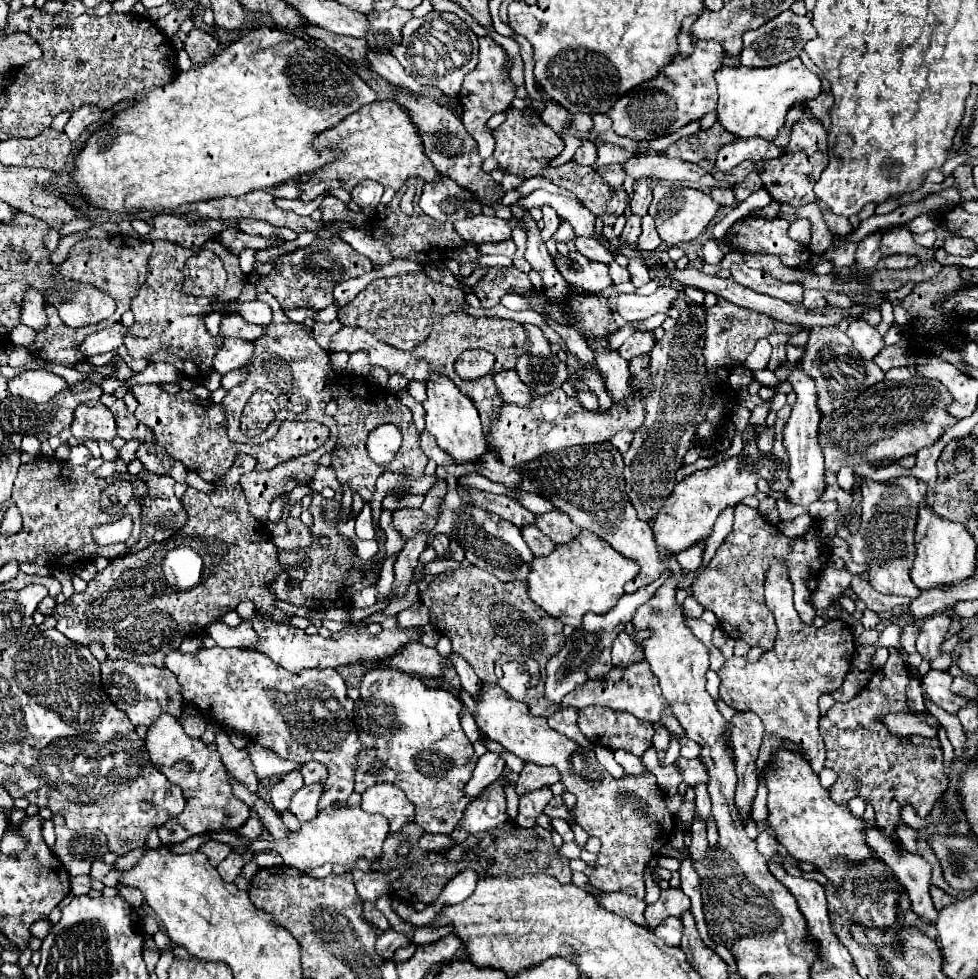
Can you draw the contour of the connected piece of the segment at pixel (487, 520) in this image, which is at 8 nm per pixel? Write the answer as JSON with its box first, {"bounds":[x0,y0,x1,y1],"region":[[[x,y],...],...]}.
{"bounds":[435,482,535,580],"region":[[[449,482],[449,490],[445,496],[445,506],[441,506],[441,518],[435,526],[435,532],[441,532],[453,540],[465,550],[465,558],[487,572],[491,572],[499,580],[525,580],[529,576],[529,562],[535,558],[529,550],[527,542],[521,536],[521,530],[513,526],[507,520],[497,518],[495,514],[489,514],[477,506],[465,506],[457,492],[457,482]]]}

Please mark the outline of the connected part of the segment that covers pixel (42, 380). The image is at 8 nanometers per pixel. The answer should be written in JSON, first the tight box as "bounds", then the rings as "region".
{"bounds":[7,370,69,402],"region":[[[27,370],[17,378],[7,382],[11,396],[21,396],[31,402],[47,402],[61,390],[67,390],[69,384],[51,372],[45,370]]]}

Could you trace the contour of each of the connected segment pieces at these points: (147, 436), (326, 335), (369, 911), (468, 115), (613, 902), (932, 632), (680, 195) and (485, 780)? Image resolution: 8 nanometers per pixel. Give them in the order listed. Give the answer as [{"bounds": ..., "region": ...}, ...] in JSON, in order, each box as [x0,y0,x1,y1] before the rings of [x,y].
[{"bounds":[101,394,155,444],"region":[[[103,394],[101,402],[105,406],[111,408],[111,412],[115,414],[117,420],[117,436],[121,436],[123,440],[137,440],[141,444],[145,442],[155,442],[153,434],[147,430],[147,426],[143,422],[137,422],[137,418],[127,410],[123,400],[115,400],[111,394]]]},{"bounds":[313,320,341,348],"region":[[[333,320],[333,322],[329,322],[329,324],[321,324],[321,322],[315,322],[313,324],[313,334],[315,334],[315,340],[317,340],[317,344],[321,346],[321,348],[327,348],[329,346],[329,342],[331,342],[331,338],[333,338],[333,334],[337,332],[337,330],[341,330],[341,322],[339,320]]]},{"bounds":[363,902,390,930],"region":[[[365,902],[365,904],[363,904],[363,918],[369,920],[371,924],[373,924],[373,920],[375,920],[377,926],[383,928],[383,930],[385,930],[385,928],[390,928],[387,918],[385,918],[385,916],[383,916],[383,914],[381,914],[381,912],[371,904],[371,902]]]},{"bounds":[457,36,515,160],"region":[[[481,36],[479,38],[479,64],[477,64],[475,70],[471,70],[465,76],[461,92],[457,96],[459,102],[461,102],[461,110],[463,110],[461,112],[461,122],[467,128],[467,132],[477,140],[477,144],[479,144],[479,156],[483,160],[489,158],[489,156],[493,156],[493,130],[487,128],[487,120],[493,114],[507,110],[511,106],[513,92],[515,92],[515,86],[509,80],[509,76],[501,74],[503,62],[505,62],[505,50],[493,38]]]},{"bounds":[599,892,645,926],"region":[[[615,892],[615,894],[605,894],[599,898],[599,904],[605,906],[605,910],[611,910],[611,912],[617,912],[619,916],[623,918],[629,918],[633,920],[635,924],[641,924],[645,926],[645,902],[635,898],[635,896],[627,896],[623,892]]]},{"bounds":[917,614,951,672],"region":[[[933,614],[923,620],[921,634],[917,638],[917,652],[931,664],[931,670],[949,672],[951,666],[951,654],[941,650],[941,644],[945,642],[951,628],[951,616],[947,614]]]},{"bounds":[649,186,719,246],"region":[[[657,186],[653,190],[653,202],[649,206],[649,214],[653,216],[657,224],[657,232],[663,238],[663,242],[667,242],[669,246],[691,242],[693,238],[697,238],[709,226],[717,210],[719,210],[719,204],[709,194],[695,190],[695,188],[671,190],[671,186]]]},{"bounds":[465,752,505,798],"region":[[[493,752],[483,754],[477,762],[477,768],[473,770],[471,780],[465,786],[465,796],[477,798],[477,794],[481,794],[481,790],[485,790],[485,786],[489,786],[493,780],[497,780],[503,770],[505,770],[505,762],[499,754]]]}]

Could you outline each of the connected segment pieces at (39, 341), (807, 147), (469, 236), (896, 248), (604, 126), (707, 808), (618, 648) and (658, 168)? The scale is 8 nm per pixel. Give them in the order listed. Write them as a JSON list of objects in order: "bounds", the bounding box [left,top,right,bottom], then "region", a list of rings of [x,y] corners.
[{"bounds":[27,302,109,366],"region":[[[43,302],[43,308],[45,308],[49,324],[43,330],[35,330],[37,332],[35,342],[27,346],[29,354],[49,360],[51,364],[63,364],[63,366],[87,362],[85,354],[81,354],[81,350],[77,350],[77,346],[81,346],[81,342],[85,340],[87,334],[93,334],[93,332],[109,326],[109,322],[99,322],[99,324],[83,326],[83,328],[69,328],[61,322],[53,304]]]},{"bounds":[761,116,827,206],"region":[[[805,116],[793,126],[787,152],[775,160],[765,162],[761,180],[765,190],[773,196],[773,200],[785,202],[791,206],[805,206],[809,202],[817,202],[813,186],[821,176],[821,172],[825,170],[825,166],[827,166],[827,132],[817,118]]]},{"bounds":[455,216,511,242],"region":[[[471,216],[465,220],[455,222],[457,234],[467,242],[503,242],[511,238],[511,226],[507,220],[501,220],[497,216]]]},{"bounds":[881,226,935,262],"region":[[[895,226],[891,232],[887,232],[887,234],[883,236],[883,240],[881,240],[881,252],[883,252],[885,256],[897,254],[897,252],[899,252],[899,254],[901,254],[901,252],[913,254],[913,256],[919,258],[919,262],[935,260],[935,250],[933,250],[933,248],[919,246],[919,244],[913,240],[911,232],[909,232],[907,228],[903,228],[903,226]]]},{"bounds":[587,114,611,140],"region":[[[597,114],[597,116],[593,116],[593,124],[595,124],[593,130],[587,134],[589,140],[595,140],[601,132],[607,132],[611,128],[611,118],[607,114]]]},{"bounds":[695,784,711,824],"region":[[[697,784],[695,786],[695,804],[697,804],[697,816],[707,824],[711,818],[711,800],[707,794],[707,784]]]},{"bounds":[613,632,643,666],"region":[[[621,632],[613,642],[613,666],[631,666],[633,662],[643,660],[643,648],[635,642],[633,636]]]},{"bounds":[623,156,717,188],"region":[[[631,156],[627,162],[623,162],[623,170],[627,176],[631,178],[659,178],[659,180],[669,180],[669,182],[677,182],[677,180],[689,180],[689,182],[697,182],[713,188],[717,186],[717,180],[705,172],[703,168],[699,168],[693,162],[685,162],[685,160],[671,160],[667,156]]]}]

